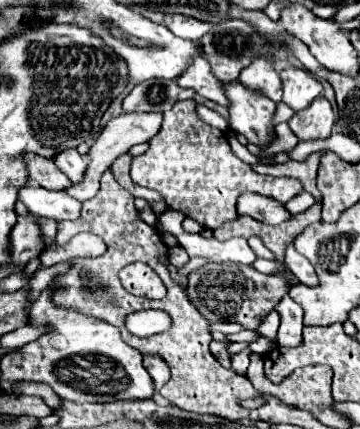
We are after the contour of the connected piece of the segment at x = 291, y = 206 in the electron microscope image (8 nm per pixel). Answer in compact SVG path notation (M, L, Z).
M305 191L301 197L293 197L293 201L285 203L285 209L291 213L291 215L297 215L297 213L303 213L307 211L311 205L315 203L315 199Z

